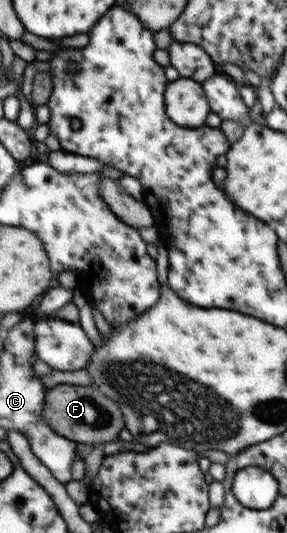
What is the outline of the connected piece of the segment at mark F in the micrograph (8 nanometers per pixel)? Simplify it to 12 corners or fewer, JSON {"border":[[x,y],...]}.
{"border":[[58,384],[42,419],[88,447],[119,439],[124,416],[96,386]]}

